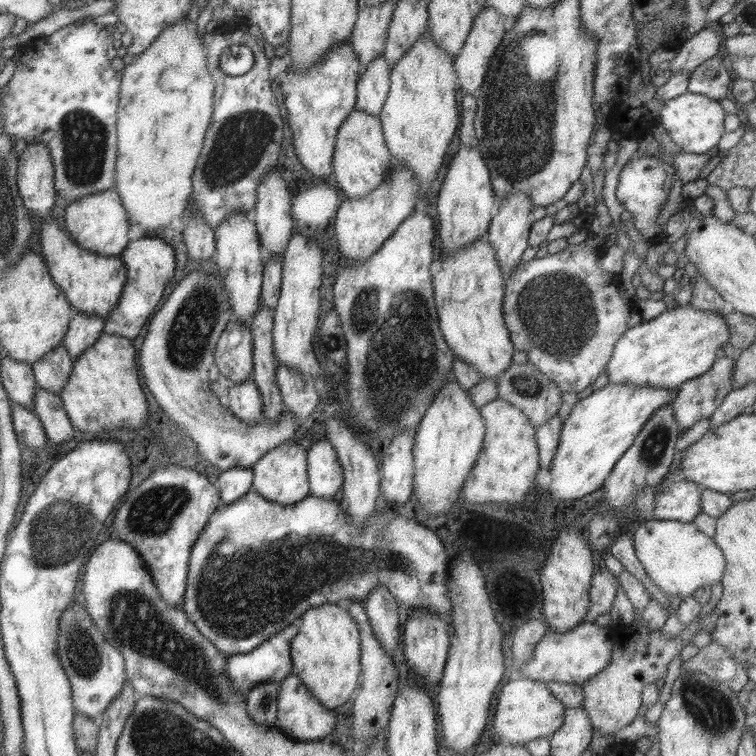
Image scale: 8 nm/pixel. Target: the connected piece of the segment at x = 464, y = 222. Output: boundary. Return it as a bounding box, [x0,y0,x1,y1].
[437,143,498,256]

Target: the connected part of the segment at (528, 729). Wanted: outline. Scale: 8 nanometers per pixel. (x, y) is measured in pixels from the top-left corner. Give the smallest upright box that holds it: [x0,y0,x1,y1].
[493,676,567,745]

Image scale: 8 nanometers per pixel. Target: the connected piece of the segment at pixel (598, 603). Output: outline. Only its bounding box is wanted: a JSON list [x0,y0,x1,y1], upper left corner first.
[584,568,618,623]

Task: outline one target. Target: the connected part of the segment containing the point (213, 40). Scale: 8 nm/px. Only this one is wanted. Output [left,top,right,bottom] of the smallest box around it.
[192,24,283,230]

